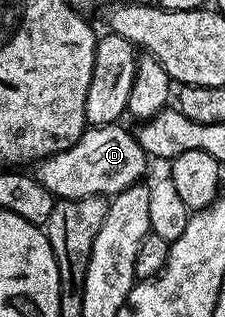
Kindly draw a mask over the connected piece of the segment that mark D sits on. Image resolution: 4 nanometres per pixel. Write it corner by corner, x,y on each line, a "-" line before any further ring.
120,123
86,127
71,147
36,165
37,181
52,196
63,200
82,200
92,196
112,198
133,184
142,183
146,179
145,151
139,146
136,135
121,127

